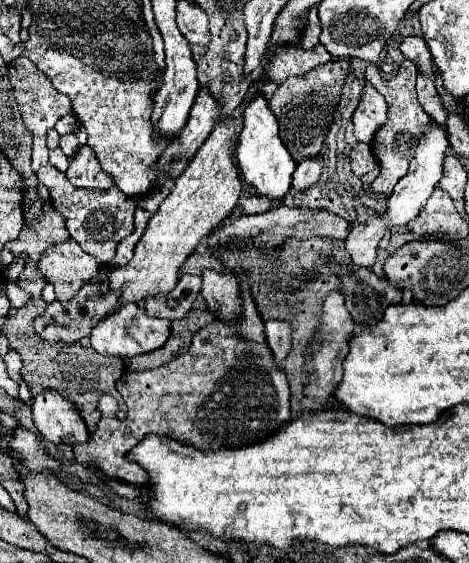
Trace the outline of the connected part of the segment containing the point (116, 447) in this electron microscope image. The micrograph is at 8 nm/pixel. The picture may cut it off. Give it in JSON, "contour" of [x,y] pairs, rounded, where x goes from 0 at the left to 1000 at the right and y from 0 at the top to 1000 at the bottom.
{"contour":[[[512,492],[512,517],[520,535],[516,570],[478,577],[478,570],[461,567],[414,595],[397,634],[375,634],[371,641],[362,641],[350,652],[337,652],[333,659],[307,659],[307,663],[269,659],[260,666],[247,691],[269,712],[273,741],[264,748],[226,748],[217,755],[209,751],[205,769],[171,794],[158,794],[158,812],[166,822],[209,829],[235,851],[256,851],[256,854],[303,865],[316,858],[316,840],[290,819],[273,815],[273,805],[320,769],[354,773],[384,787],[401,787],[426,801],[465,801],[465,798],[495,798],[495,794],[554,787],[614,751],[618,687],[614,687],[610,666],[593,659],[584,648],[580,623],[567,613],[563,570],[546,552],[537,524],[529,524],[529,510],[525,510],[529,503],[533,503],[529,492]]]}

